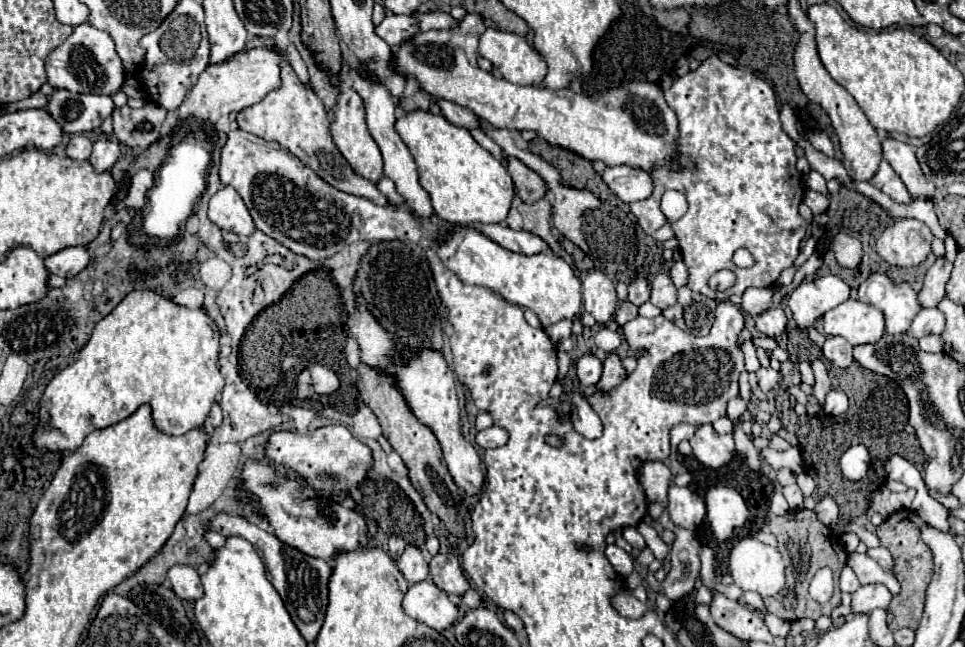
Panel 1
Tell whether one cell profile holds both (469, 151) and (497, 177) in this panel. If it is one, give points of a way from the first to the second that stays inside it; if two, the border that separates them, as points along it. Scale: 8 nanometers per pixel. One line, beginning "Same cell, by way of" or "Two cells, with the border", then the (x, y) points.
Same cell, by way of (473, 160), (491, 171)

